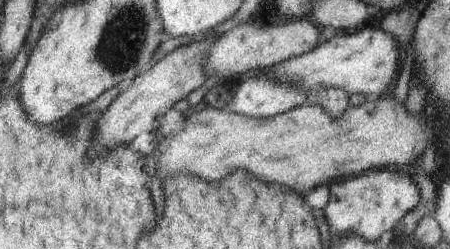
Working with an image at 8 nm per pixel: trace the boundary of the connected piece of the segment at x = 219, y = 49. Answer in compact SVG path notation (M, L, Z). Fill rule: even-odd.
M298 18L289 20L283 25L262 27L249 21L237 25L226 33L219 34L219 41L209 49L209 59L207 59L207 73L209 76L221 75L228 77L233 73L247 73L271 70L279 62L287 61L292 57L301 57L304 53L309 53L317 47L319 43L319 29L315 24Z

